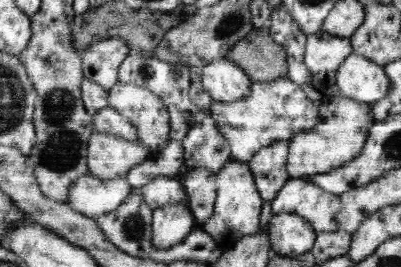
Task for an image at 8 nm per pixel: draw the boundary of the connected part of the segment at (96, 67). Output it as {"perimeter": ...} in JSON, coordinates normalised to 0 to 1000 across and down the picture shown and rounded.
{"perimeter":[[[299,142],[242,150],[202,195],[209,292],[249,315],[269,341],[294,303],[294,255],[312,213],[322,210],[319,172]]]}

